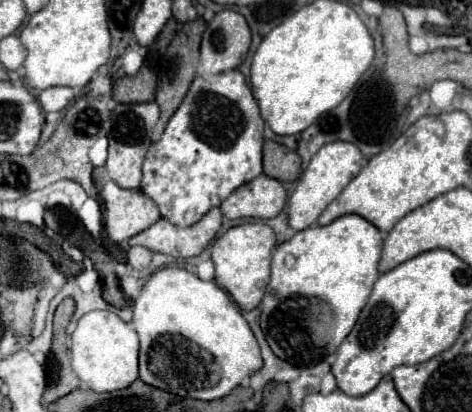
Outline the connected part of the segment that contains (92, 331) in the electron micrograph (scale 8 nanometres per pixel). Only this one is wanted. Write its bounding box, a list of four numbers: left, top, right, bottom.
[71,311,139,393]

